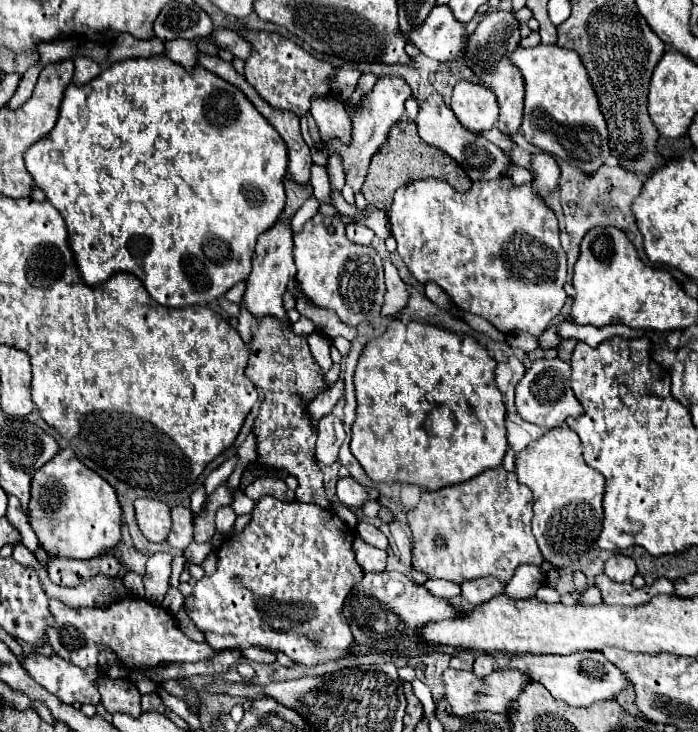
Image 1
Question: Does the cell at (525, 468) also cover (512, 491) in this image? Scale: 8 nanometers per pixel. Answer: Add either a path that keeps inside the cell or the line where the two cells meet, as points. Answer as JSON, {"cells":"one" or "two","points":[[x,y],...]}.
{"cells":"two","points":[[515,471],[518,481],[527,485],[532,490],[533,517],[531,528],[545,562]]}

